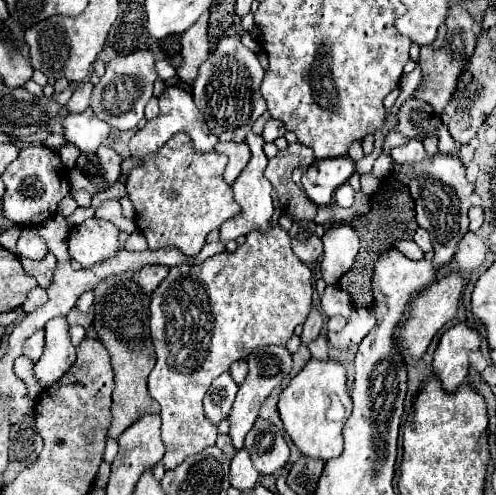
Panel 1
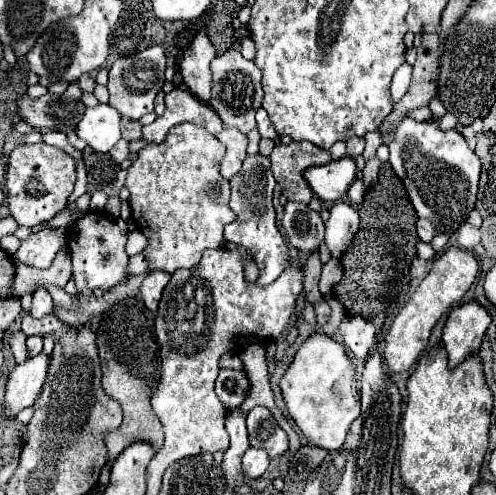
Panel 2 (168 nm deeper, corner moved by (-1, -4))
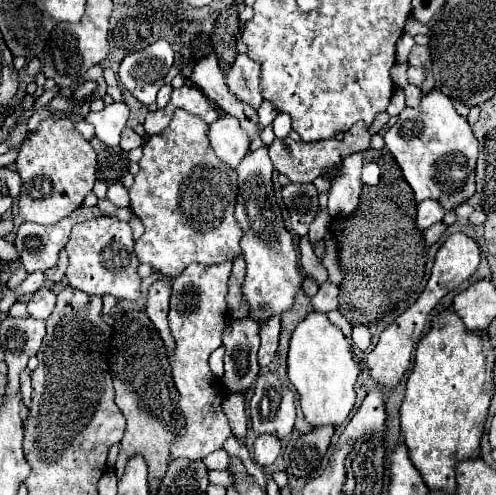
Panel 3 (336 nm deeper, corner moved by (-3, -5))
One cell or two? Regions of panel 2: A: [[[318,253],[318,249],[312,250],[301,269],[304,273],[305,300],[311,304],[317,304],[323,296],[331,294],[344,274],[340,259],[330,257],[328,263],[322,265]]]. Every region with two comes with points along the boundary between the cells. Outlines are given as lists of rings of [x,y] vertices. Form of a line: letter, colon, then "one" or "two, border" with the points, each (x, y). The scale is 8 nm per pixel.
A: two, border (323, 265), (318, 280), (318, 289), (322, 296)

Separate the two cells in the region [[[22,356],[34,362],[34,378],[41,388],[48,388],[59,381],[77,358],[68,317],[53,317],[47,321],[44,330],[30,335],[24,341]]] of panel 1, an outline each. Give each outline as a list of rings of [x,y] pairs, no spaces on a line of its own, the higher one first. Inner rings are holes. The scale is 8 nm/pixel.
[[[67,316],[53,317],[47,321],[44,328],[45,347],[39,361],[34,362],[34,378],[38,380],[41,388],[48,388],[56,381],[59,381],[66,371],[71,369],[73,362],[76,361],[76,346],[73,346],[70,335],[70,324]]]
[[[40,330],[30,335],[30,337],[24,341],[22,356],[27,357],[32,362],[37,362],[43,354],[44,347],[45,332],[44,330]]]

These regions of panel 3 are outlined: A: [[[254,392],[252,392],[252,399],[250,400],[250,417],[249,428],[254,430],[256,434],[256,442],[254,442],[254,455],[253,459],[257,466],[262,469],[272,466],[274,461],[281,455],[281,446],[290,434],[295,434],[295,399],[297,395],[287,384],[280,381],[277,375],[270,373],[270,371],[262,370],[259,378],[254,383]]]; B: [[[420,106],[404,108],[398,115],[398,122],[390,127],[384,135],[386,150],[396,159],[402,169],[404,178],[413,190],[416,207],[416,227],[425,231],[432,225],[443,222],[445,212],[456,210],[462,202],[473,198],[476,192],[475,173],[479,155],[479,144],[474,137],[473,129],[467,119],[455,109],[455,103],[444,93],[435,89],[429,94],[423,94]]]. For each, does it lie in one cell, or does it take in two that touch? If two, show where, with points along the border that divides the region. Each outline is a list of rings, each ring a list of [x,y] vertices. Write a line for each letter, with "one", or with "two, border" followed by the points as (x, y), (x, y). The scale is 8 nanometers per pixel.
A: two, border (257, 436), (267, 433), (277, 437), (282, 442)
B: two, border (417, 203), (426, 198), (433, 198), (445, 211)

